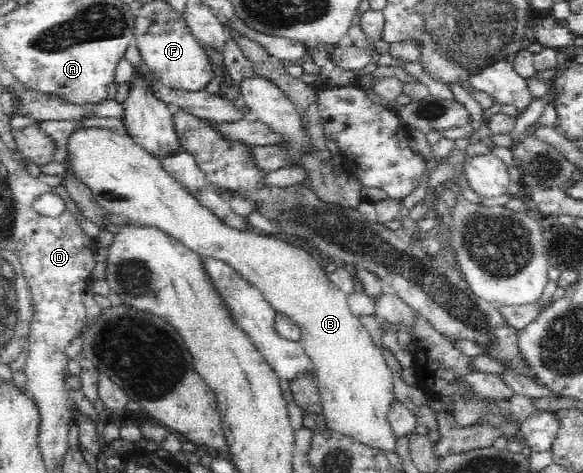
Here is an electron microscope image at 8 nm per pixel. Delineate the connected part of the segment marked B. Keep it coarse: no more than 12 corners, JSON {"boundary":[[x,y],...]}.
{"boundary":[[81,127],[108,213],[227,262],[300,329],[329,428],[385,453],[392,371],[307,250],[233,228],[126,132]]}

